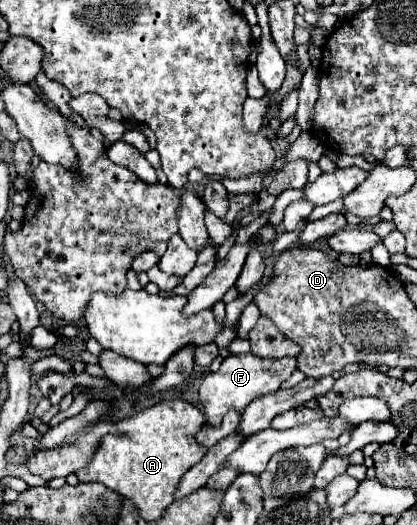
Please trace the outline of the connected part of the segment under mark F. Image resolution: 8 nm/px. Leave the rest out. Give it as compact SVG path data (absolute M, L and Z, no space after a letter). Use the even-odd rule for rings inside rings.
M254 353L244 355L228 355L220 369L214 373L208 373L200 385L200 403L204 407L206 421L210 425L218 425L222 417L230 411L244 411L250 401L254 401L260 395L274 393L280 389L280 385L292 375L296 369L294 357L282 357L282 359L260 359Z

